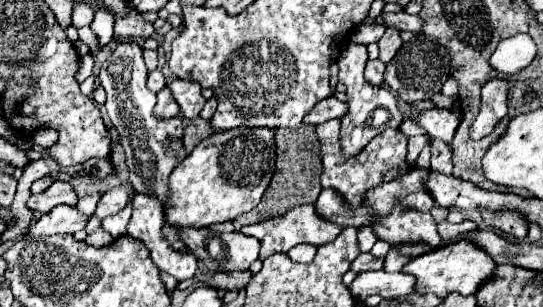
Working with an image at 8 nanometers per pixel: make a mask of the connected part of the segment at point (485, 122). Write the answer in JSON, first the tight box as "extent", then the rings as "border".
{"extent":[470,79,510,139],"border":[[[490,79],[482,85],[482,103],[476,121],[470,127],[474,139],[486,137],[492,127],[508,114],[508,91],[510,83],[506,79]]]}

